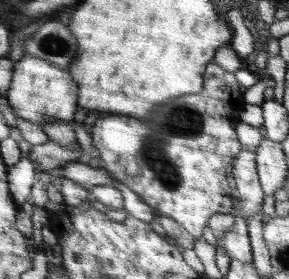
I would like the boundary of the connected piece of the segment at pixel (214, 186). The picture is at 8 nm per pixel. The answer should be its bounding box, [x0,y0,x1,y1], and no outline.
[90,60,246,239]

